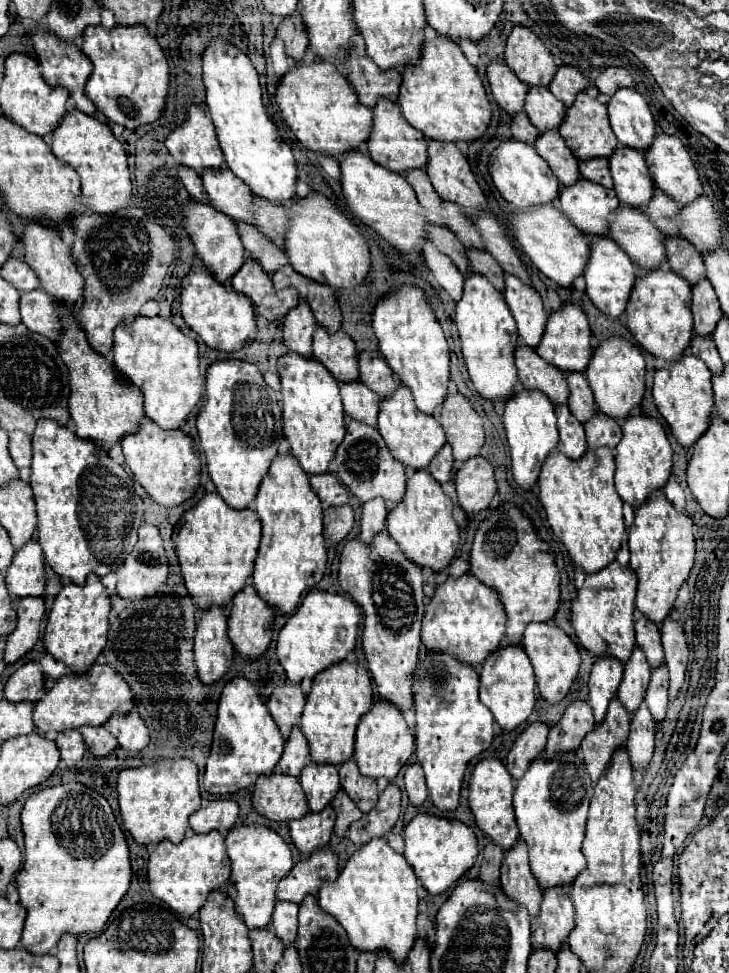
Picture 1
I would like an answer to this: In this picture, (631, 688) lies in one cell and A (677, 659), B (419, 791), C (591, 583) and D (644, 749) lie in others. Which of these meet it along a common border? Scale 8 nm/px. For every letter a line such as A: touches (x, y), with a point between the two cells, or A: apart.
A: apart
B: apart
C: touches (630, 653)
D: touches (638, 705)

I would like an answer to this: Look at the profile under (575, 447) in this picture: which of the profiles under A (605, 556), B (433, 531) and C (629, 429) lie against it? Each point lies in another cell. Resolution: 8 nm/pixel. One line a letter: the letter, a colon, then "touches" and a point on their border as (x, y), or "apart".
A: touches (570, 457)
B: apart
C: apart

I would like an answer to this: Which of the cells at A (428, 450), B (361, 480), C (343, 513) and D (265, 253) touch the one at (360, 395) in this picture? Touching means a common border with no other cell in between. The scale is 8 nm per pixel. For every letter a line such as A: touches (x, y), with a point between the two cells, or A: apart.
A: touches (377, 412)
B: touches (360, 421)
C: apart
D: apart

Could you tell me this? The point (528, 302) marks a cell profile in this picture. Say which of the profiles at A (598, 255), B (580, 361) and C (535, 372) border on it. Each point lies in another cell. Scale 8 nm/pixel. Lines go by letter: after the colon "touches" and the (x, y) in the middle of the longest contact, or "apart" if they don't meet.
A: apart
B: touches (543, 330)
C: touches (527, 345)

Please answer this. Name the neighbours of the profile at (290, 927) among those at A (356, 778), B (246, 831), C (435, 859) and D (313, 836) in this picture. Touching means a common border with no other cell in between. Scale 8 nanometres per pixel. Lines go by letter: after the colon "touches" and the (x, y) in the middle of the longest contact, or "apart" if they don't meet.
A: apart
B: touches (272, 913)
C: apart
D: apart

